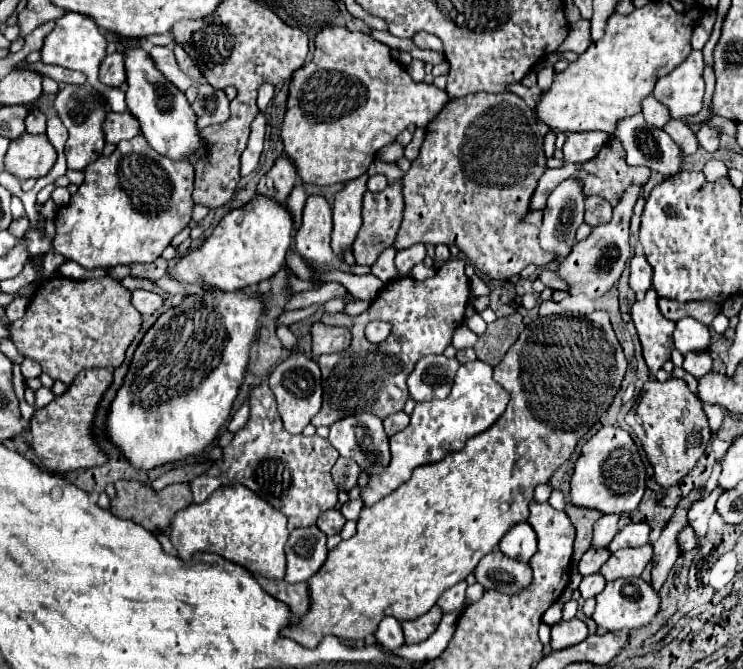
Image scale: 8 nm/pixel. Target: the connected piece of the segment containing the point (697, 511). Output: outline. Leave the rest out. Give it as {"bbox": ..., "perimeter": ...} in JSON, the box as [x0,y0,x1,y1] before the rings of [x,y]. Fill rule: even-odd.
{"bbox":[688,487,724,537],"perimeter":[[[716,487],[708,497],[696,501],[696,503],[692,505],[692,509],[688,511],[688,523],[690,523],[690,527],[694,527],[694,531],[696,531],[700,537],[706,535],[706,531],[708,531],[708,519],[710,519],[710,515],[716,511],[716,501],[718,501],[718,497],[720,497],[722,493],[724,493],[724,489]]]}

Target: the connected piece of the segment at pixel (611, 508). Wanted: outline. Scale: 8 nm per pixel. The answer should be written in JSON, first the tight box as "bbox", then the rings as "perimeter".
{"bbox":[570,427,644,513],"perimeter":[[[602,427],[582,445],[570,479],[570,503],[602,513],[630,513],[644,495],[644,477],[644,463],[630,433],[620,427]]]}

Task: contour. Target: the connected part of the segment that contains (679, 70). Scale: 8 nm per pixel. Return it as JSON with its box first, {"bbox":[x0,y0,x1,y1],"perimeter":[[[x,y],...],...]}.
{"bbox":[654,51,704,119],"perimeter":[[[692,51],[674,71],[660,77],[654,87],[654,97],[664,103],[674,119],[696,115],[702,109],[704,97],[704,59],[702,51]]]}

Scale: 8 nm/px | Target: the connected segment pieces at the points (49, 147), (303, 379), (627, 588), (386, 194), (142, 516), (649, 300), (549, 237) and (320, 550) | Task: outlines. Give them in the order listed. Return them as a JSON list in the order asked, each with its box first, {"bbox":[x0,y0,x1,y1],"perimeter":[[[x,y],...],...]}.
[{"bbox":[4,135,56,179],"perimeter":[[[30,135],[12,141],[4,157],[6,169],[18,179],[44,177],[56,163],[56,149],[46,135]]]},{"bbox":[270,355,322,433],"perimeter":[[[290,355],[284,359],[270,375],[270,389],[276,395],[278,411],[284,421],[286,431],[302,433],[302,429],[310,423],[310,419],[320,411],[322,405],[322,385],[320,385],[320,367],[316,361],[304,355]]]},{"bbox":[592,577,660,633],"perimeter":[[[630,577],[606,583],[606,589],[596,597],[596,611],[592,619],[596,621],[598,627],[604,627],[614,633],[622,629],[646,627],[652,623],[658,611],[660,611],[660,595],[656,593],[656,589],[652,589],[652,583],[646,583],[640,577]]]},{"bbox":[352,181,404,265],"perimeter":[[[396,181],[394,185],[386,187],[384,191],[376,193],[376,195],[372,191],[364,193],[364,205],[362,205],[364,223],[352,245],[358,265],[372,265],[378,259],[378,255],[392,245],[392,241],[396,239],[396,233],[400,229],[402,209],[404,209],[404,199],[402,199],[402,191],[400,191],[400,181]]]},{"bbox":[110,481,192,531],"perimeter":[[[118,481],[116,489],[118,489],[118,495],[116,495],[116,499],[112,499],[110,511],[120,519],[132,519],[134,523],[142,525],[148,531],[156,531],[156,529],[168,531],[176,511],[180,511],[192,503],[192,489],[188,483],[168,485],[162,491],[154,491],[150,487],[142,487],[132,481]]]},{"bbox":[632,289,676,373],"perimeter":[[[654,289],[644,293],[644,297],[634,303],[632,319],[638,329],[646,365],[652,373],[656,373],[666,361],[670,361],[670,353],[674,351],[672,333],[676,323],[660,313],[658,295]]]},{"bbox":[540,179,584,259],"perimeter":[[[576,179],[562,181],[548,197],[544,207],[544,223],[540,227],[540,247],[554,253],[556,259],[568,257],[572,247],[576,245],[576,229],[584,223],[584,195],[582,185]]]},{"bbox":[284,527,326,581],"perimeter":[[[318,527],[296,529],[286,543],[288,567],[284,581],[308,581],[324,565],[326,553],[326,535]]]}]

